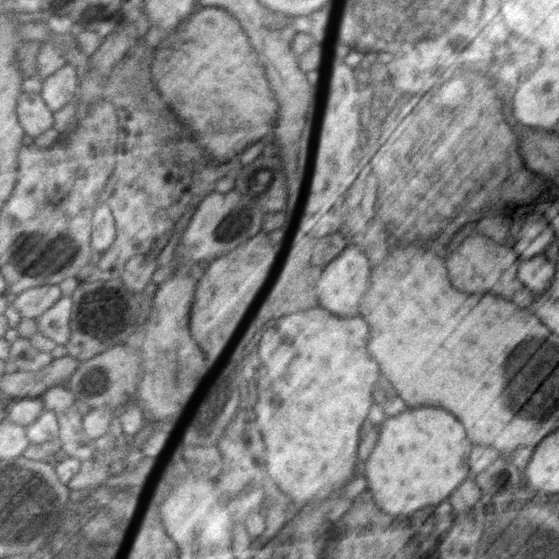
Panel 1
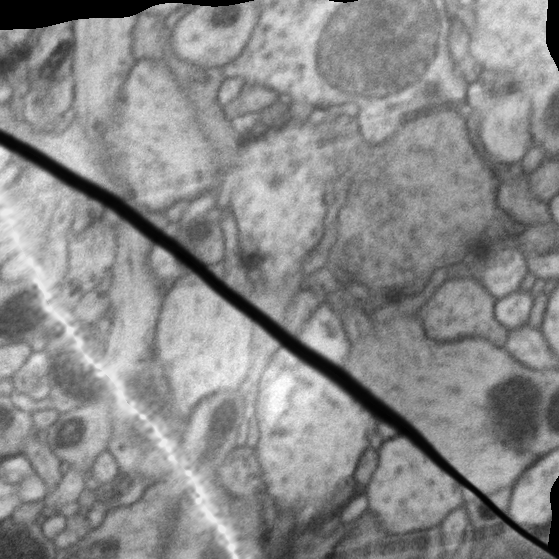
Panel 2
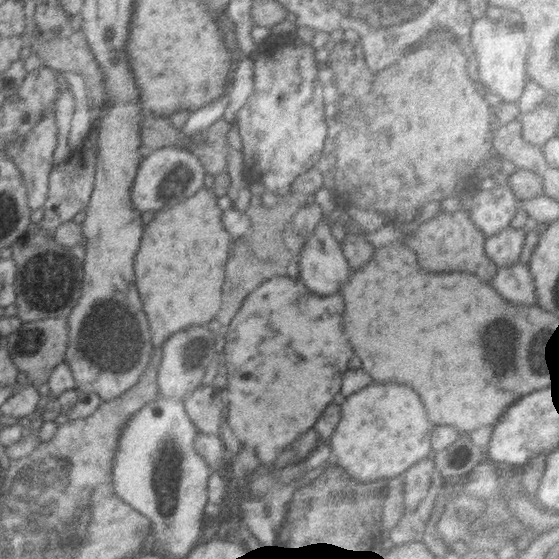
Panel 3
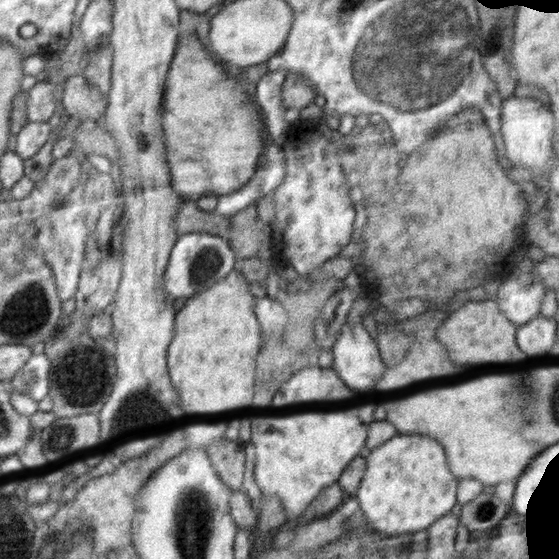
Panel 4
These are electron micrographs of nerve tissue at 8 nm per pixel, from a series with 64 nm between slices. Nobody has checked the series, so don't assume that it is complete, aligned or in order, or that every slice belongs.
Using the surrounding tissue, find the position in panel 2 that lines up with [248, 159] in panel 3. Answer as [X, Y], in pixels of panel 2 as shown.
[247, 245]

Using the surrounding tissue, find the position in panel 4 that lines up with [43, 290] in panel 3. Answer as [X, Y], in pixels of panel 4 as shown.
[75, 385]

